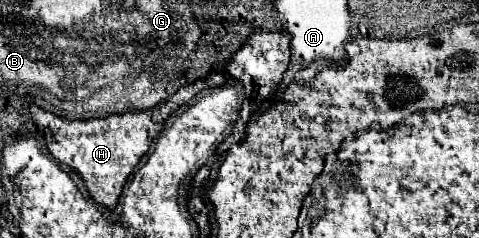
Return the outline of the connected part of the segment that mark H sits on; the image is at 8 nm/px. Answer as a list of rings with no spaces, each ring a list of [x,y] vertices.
[[[196,83],[180,89],[168,101],[148,109],[148,111],[130,111],[124,115],[108,115],[106,119],[88,119],[88,121],[68,121],[54,113],[48,113],[36,105],[30,105],[30,115],[36,125],[40,125],[44,133],[46,147],[50,155],[80,173],[84,179],[90,197],[108,207],[116,209],[118,197],[128,175],[140,163],[140,159],[148,152],[153,141],[163,130],[164,123],[170,113],[174,113],[184,101],[188,101],[196,93]]]

